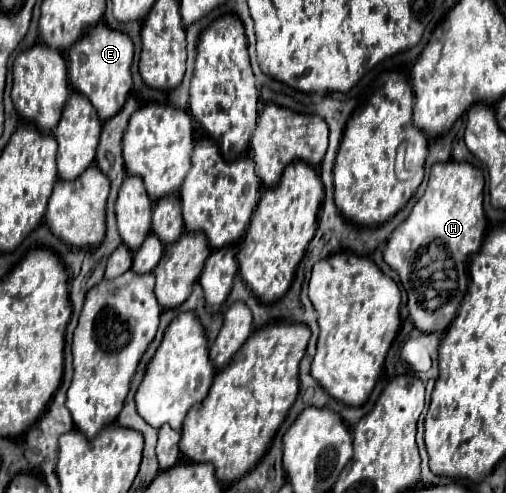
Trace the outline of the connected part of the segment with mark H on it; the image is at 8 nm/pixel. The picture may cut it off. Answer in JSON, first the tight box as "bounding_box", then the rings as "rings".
{"bounding_box":[383,162,485,334],"rings":[[[443,162],[431,170],[429,186],[411,216],[391,234],[383,258],[401,278],[413,326],[423,334],[445,332],[467,292],[467,260],[485,236],[483,170],[469,162]]]}

